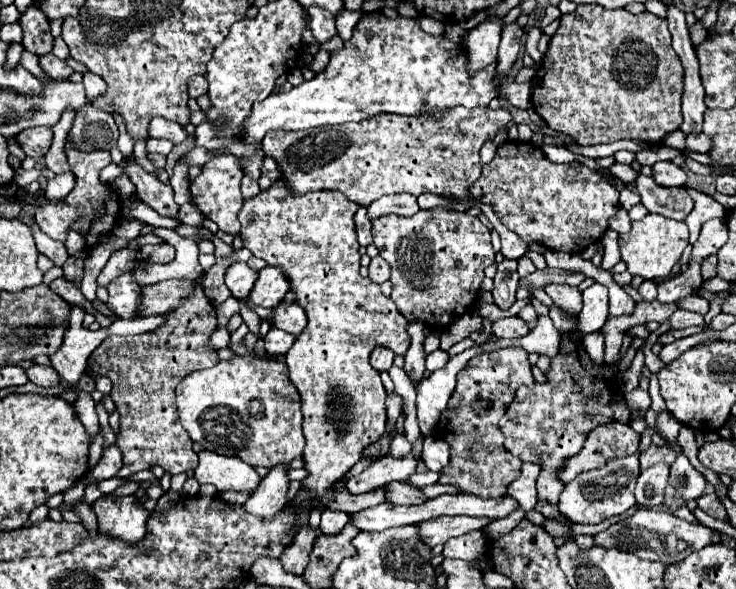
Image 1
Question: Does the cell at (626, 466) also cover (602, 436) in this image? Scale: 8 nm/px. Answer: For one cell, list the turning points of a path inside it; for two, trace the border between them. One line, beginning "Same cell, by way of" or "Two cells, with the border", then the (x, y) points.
Two cells, with the border (564, 484), (570, 483), (577, 475), (585, 473), (585, 471), (603, 468), (608, 460), (628, 457), (638, 452)

